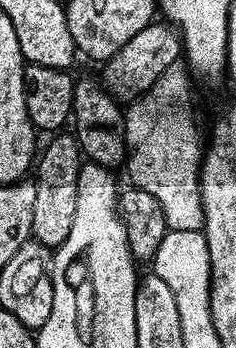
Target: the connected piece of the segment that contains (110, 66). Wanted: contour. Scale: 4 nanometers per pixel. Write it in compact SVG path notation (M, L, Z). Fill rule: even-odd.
M153 21L146 25L146 29L142 29L142 33L130 37L130 41L126 41L126 45L122 45L114 57L107 59L103 64L102 82L113 99L131 105L147 93L154 81L166 73L166 69L177 66L181 59L182 40L179 30L167 21Z

